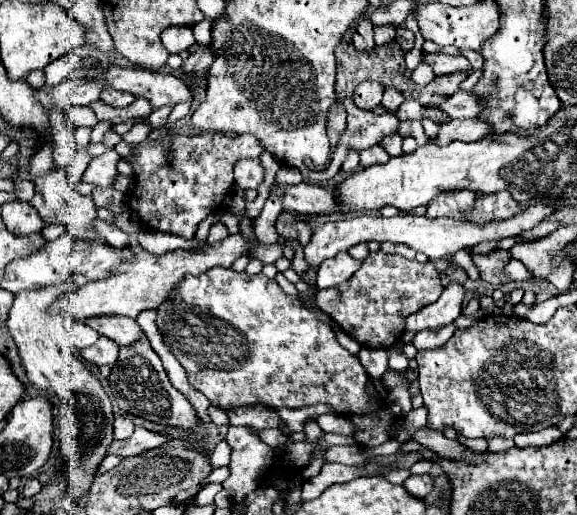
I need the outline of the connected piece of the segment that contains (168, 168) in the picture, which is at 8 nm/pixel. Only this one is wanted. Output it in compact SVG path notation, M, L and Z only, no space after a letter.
M218 132L194 136L168 134L156 142L146 140L130 160L136 172L136 186L130 194L130 204L150 228L190 238L196 234L198 224L214 212L214 208L222 206L226 192L234 184L234 164L240 158L258 158L262 152L264 148L250 134L234 138Z

